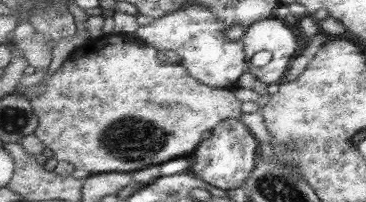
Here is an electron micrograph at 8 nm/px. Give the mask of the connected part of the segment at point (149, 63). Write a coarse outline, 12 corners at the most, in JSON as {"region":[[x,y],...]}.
{"region":[[112,33],[16,93],[90,175],[191,157],[238,120],[154,46]]}

